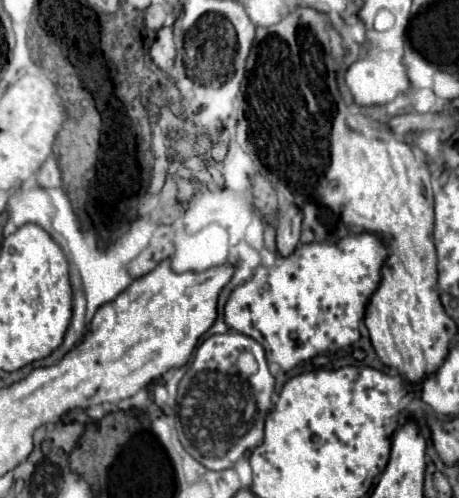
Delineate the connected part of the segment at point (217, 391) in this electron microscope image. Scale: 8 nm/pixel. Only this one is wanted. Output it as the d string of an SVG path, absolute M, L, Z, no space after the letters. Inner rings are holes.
M240 332L214 334L206 338L194 362L178 384L176 398L176 430L186 452L210 470L226 470L236 464L250 448L262 442L264 414L272 410L274 378L268 370L264 348L250 336ZM242 350L256 356L260 370L254 376L244 376L236 368L236 358Z

